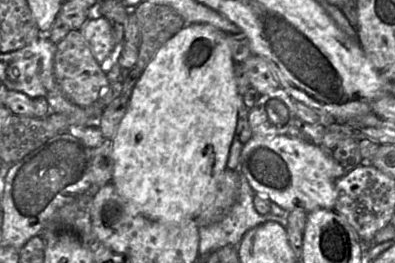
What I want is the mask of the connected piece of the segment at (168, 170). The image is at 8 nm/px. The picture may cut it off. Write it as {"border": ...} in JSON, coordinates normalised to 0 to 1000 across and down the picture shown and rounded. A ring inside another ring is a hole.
{"border":[[[473,91],[428,148],[392,205],[344,312],[324,384],[324,411],[284,525],[284,684],[311,760],[352,810],[415,848],[453,848],[489,833],[542,760],[557,669],[575,639],[603,441],[603,357],[592,285],[592,232],[572,129],[527,91]]]}

